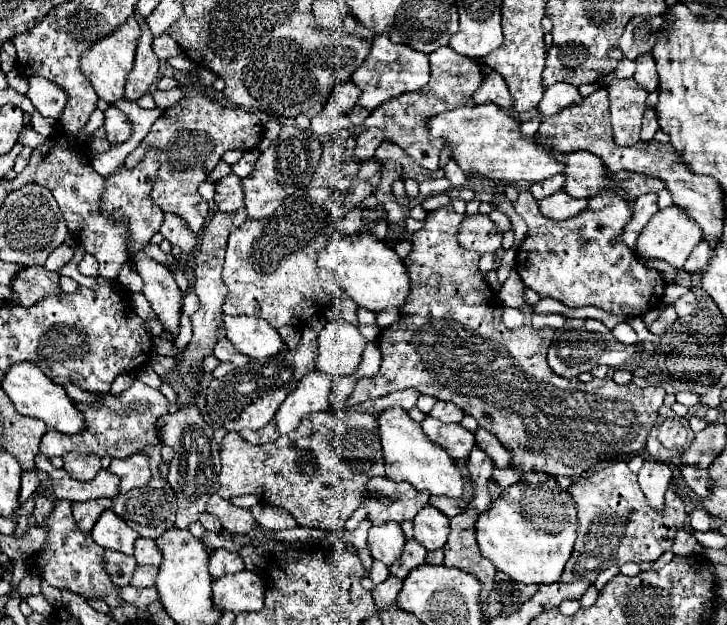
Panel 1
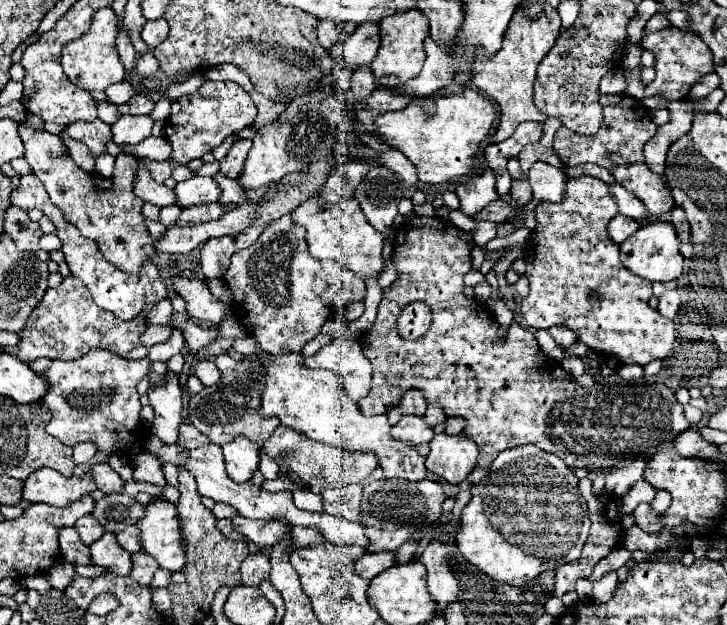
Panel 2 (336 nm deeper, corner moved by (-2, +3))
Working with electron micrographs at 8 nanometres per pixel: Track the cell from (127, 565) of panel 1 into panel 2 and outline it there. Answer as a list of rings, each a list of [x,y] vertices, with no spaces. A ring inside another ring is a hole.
[[[71,526],[71,528],[63,528],[59,532],[59,548],[61,554],[67,562],[77,562],[77,564],[91,564],[89,558],[89,548],[79,540],[79,532]]]

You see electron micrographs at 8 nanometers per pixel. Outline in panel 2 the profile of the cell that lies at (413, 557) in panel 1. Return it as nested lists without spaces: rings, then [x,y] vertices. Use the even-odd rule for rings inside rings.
[[[377,552],[377,554],[363,554],[357,562],[355,562],[355,574],[359,574],[361,578],[375,578],[377,574],[381,574],[383,570],[391,568],[395,564],[395,556],[393,552]]]

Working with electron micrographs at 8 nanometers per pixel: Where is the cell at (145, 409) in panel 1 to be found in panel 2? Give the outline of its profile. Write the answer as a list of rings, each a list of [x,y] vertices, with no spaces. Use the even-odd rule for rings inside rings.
[[[91,350],[79,360],[53,360],[51,366],[41,374],[49,390],[43,396],[43,402],[51,408],[53,418],[47,424],[47,434],[61,440],[67,446],[93,440],[99,450],[121,452],[125,448],[133,456],[133,478],[141,482],[151,482],[165,486],[163,470],[159,460],[147,450],[143,436],[145,428],[141,426],[141,402],[135,390],[137,382],[149,374],[149,360],[125,360],[109,350]]]

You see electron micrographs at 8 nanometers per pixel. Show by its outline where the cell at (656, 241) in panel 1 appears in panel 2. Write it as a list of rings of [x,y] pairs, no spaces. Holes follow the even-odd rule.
[[[651,222],[647,226],[641,226],[635,234],[631,234],[619,246],[619,252],[621,252],[621,262],[627,270],[651,282],[677,280],[683,272],[683,256],[679,254],[679,238],[675,234],[675,228],[669,222]]]

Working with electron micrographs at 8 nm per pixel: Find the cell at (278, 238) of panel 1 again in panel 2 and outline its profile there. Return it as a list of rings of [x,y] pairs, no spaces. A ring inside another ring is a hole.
[[[291,214],[271,222],[255,244],[235,252],[223,278],[233,292],[235,316],[239,316],[247,334],[259,342],[261,350],[269,354],[301,352],[321,332],[333,310],[365,298],[365,282],[351,270],[337,262],[311,258],[305,228],[295,226]]]

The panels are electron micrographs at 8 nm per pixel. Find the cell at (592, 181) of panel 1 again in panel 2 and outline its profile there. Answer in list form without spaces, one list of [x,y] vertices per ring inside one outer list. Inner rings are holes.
[[[535,162],[527,172],[527,180],[531,182],[533,202],[529,204],[525,226],[533,230],[533,226],[535,226],[533,208],[537,206],[537,202],[561,202],[563,200],[565,174],[561,168],[555,168],[545,162]]]

